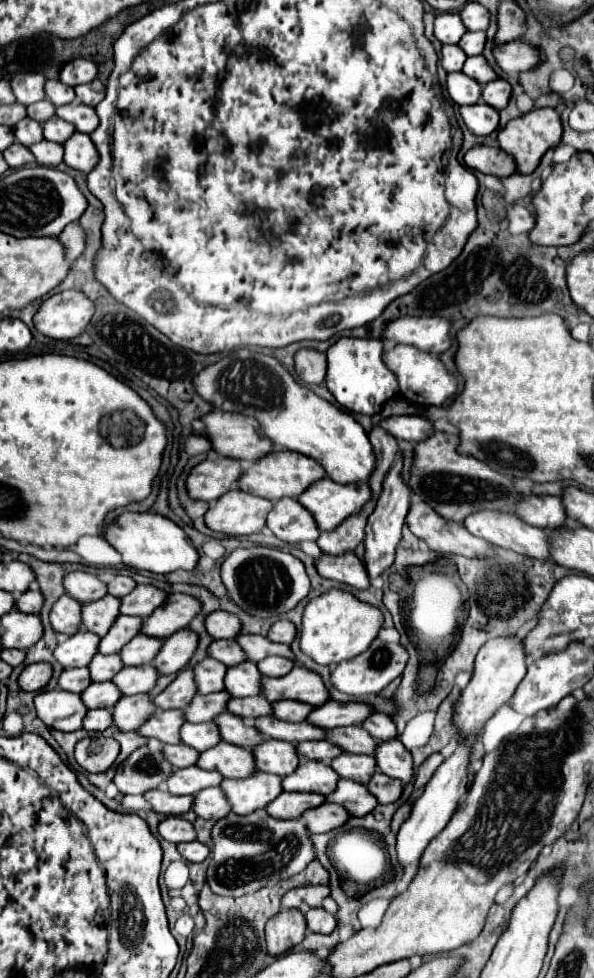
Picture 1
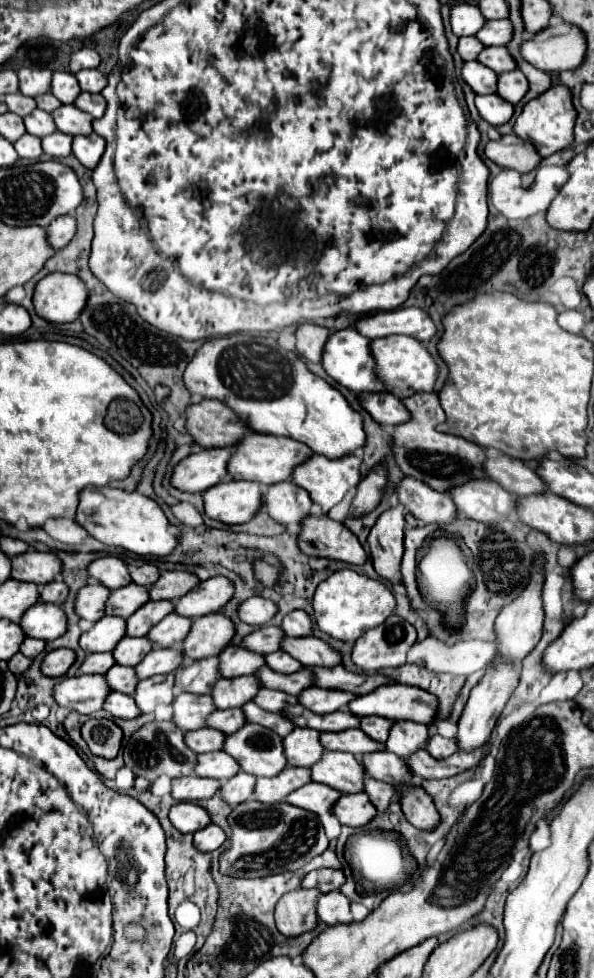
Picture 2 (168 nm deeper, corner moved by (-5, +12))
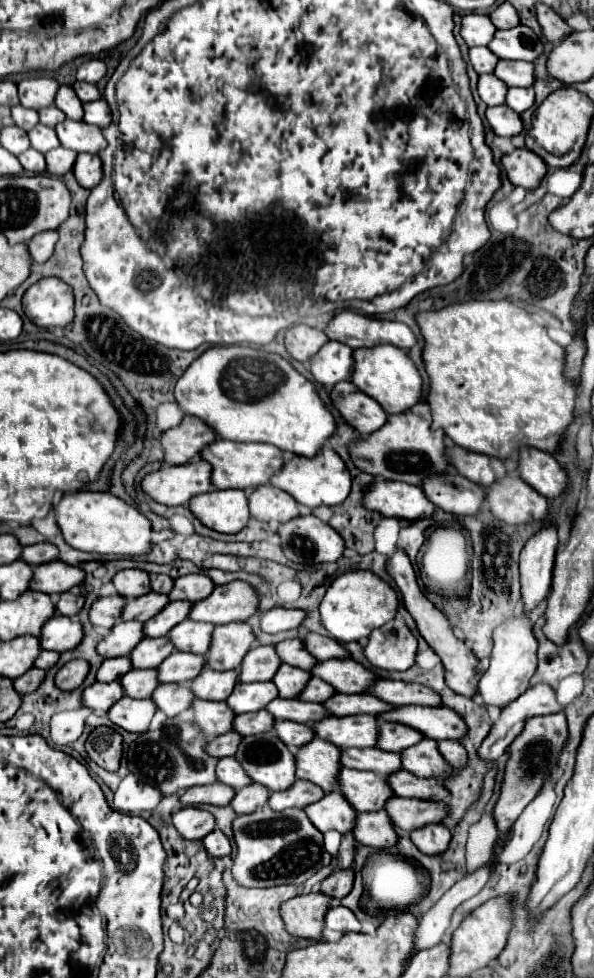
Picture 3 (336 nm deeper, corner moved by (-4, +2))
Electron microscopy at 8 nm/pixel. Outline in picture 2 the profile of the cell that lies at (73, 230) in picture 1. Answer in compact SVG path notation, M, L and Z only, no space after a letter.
M63 215L57 217L49 227L47 227L47 243L53 249L61 249L63 245L67 245L67 241L71 241L71 237L75 235L75 219L71 215Z

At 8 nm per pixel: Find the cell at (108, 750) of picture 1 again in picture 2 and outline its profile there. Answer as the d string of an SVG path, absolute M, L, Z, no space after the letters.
M87 719L81 727L81 735L93 755L115 759L121 747L123 731L111 719Z

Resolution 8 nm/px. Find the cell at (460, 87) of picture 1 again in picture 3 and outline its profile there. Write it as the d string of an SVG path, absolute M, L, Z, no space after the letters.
M480 75L478 79L478 95L486 105L502 105L506 101L508 87L494 75Z

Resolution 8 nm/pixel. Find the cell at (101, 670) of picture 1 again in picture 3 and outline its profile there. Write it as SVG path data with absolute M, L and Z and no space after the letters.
M168 637L158 639L142 639L134 651L130 651L128 659L134 669L154 669L158 667L170 653L174 651L174 645Z

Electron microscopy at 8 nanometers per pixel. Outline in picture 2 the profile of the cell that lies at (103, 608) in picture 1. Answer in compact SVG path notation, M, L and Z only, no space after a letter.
M137 583L125 585L121 589L115 589L107 601L107 615L119 615L119 617L131 617L141 605L149 601L149 591L147 587L141 587Z

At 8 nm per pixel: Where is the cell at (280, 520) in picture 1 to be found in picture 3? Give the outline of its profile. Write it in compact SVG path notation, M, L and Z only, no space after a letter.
M272 485L256 487L248 501L250 501L250 515L266 523L274 523L274 525L286 523L300 515L298 503L292 499L292 495Z

